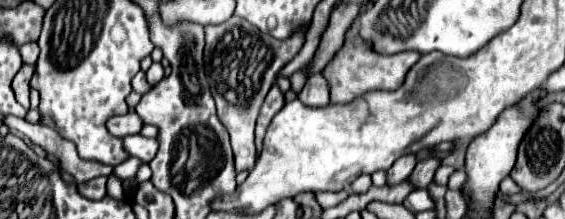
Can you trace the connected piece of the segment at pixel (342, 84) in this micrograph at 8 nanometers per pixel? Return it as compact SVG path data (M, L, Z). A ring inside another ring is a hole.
M354 20L346 34L344 46L324 68L324 76L330 82L330 100L348 104L354 98L360 98L372 90L396 90L404 84L408 70L418 62L418 58L418 52L402 52L398 56L374 56L374 52L370 52L370 48L362 44L362 38L358 36L358 20Z

